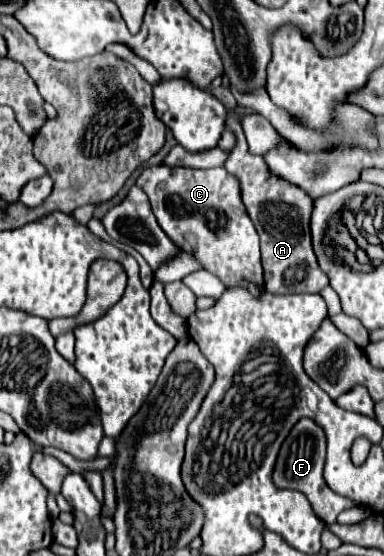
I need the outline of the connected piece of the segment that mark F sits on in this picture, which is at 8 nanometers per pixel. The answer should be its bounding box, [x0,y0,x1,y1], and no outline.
[273,418,355,522]

